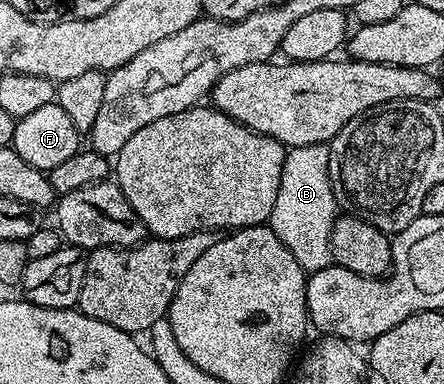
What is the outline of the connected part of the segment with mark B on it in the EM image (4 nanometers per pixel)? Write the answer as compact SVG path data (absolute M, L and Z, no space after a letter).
M326 143L287 148L282 165L282 185L274 201L270 226L294 253L294 261L305 273L333 266L332 230L338 218L338 204L330 185L330 146Z

